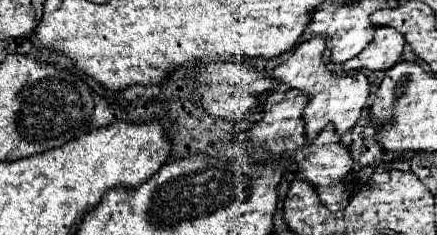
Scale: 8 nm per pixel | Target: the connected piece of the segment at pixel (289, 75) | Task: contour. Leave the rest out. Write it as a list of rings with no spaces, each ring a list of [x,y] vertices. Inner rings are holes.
[[[311,38],[311,40],[305,40],[301,42],[293,56],[277,66],[273,70],[273,78],[281,84],[287,84],[289,88],[297,88],[301,90],[303,94],[309,96],[309,102],[305,104],[303,108],[303,122],[305,122],[305,140],[307,142],[313,142],[317,138],[317,134],[327,126],[331,124],[335,128],[335,134],[341,138],[343,134],[347,134],[355,122],[359,120],[361,112],[363,112],[363,106],[367,102],[367,96],[369,96],[369,82],[363,74],[347,74],[347,76],[335,76],[333,72],[329,72],[325,68],[325,64],[321,62],[321,56],[323,56],[323,50],[325,50],[325,42],[323,38]]]

